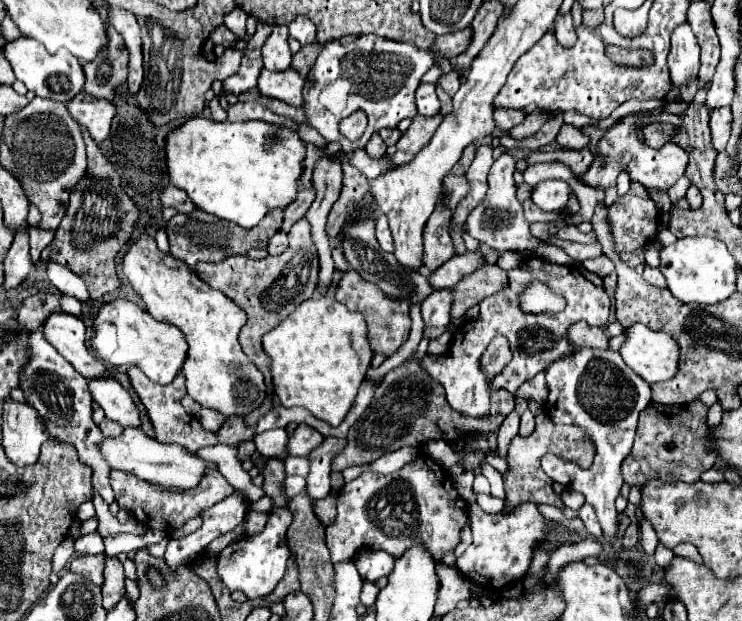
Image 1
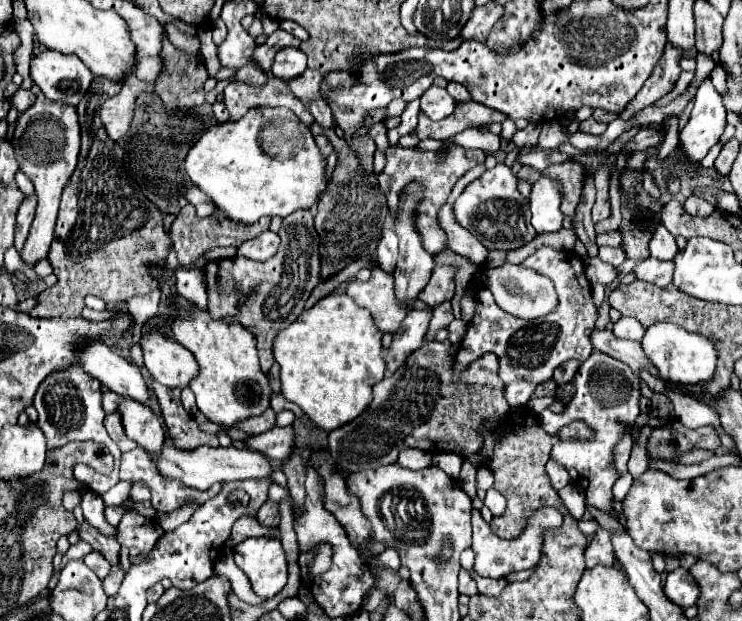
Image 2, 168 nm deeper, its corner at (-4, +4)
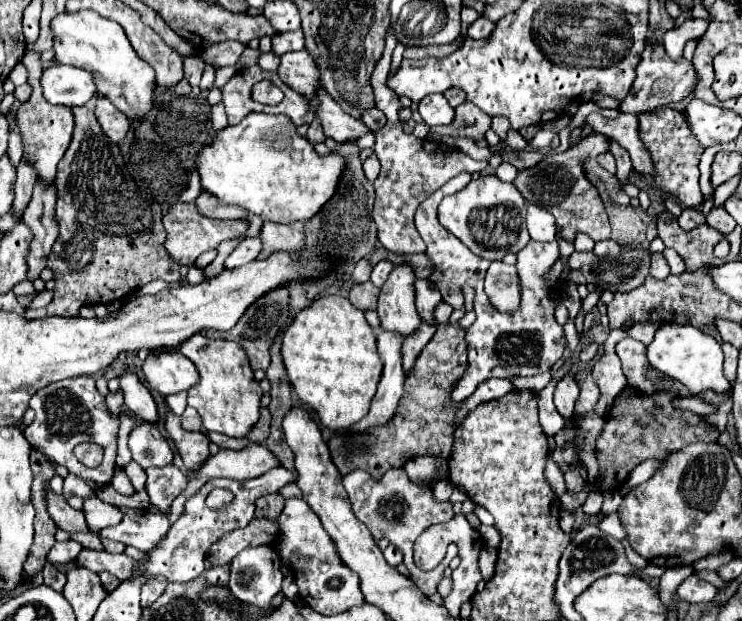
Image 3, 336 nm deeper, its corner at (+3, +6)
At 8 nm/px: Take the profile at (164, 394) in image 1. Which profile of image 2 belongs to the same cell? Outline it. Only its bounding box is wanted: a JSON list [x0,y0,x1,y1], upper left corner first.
[154,383,218,451]

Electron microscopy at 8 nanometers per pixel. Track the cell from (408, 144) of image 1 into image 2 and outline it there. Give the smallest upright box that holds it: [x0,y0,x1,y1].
[416,101,506,141]

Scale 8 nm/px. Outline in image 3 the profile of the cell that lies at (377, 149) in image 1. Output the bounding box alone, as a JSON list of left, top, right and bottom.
[363,153,379,181]

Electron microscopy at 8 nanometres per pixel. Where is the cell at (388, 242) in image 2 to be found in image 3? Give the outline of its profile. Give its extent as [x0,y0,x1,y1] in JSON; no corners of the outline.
[371,259,393,287]

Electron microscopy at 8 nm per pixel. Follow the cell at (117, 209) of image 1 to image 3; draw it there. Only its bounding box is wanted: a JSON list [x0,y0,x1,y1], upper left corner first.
[27,93,179,319]

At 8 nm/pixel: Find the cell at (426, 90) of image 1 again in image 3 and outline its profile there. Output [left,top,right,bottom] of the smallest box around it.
[419,93,453,125]

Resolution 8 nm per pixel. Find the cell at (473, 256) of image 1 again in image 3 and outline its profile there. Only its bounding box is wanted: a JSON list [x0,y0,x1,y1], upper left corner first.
[415,279,441,321]

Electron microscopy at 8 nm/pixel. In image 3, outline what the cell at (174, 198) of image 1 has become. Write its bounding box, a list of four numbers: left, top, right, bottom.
[195,191,247,219]

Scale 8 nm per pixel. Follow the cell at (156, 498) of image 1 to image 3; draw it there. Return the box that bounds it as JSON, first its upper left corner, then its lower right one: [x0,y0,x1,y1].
[147,467,187,511]

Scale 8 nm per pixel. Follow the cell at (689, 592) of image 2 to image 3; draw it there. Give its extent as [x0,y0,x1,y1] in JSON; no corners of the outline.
[677,573,717,603]

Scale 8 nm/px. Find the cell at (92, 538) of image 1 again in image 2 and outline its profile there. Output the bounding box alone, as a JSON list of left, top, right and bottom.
[66,541,92,559]

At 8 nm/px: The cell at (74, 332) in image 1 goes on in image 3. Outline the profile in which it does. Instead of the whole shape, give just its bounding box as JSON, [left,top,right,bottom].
[119,369,159,423]

